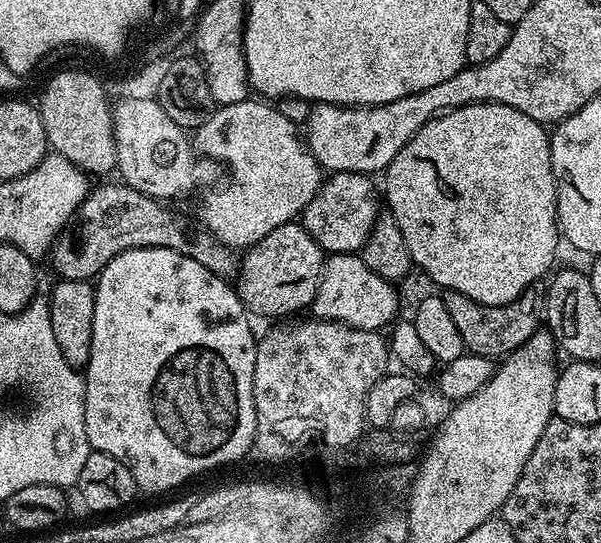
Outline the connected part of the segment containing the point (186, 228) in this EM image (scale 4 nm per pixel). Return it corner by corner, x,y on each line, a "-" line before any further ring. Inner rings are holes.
124,183
90,188
87,199
77,208
75,223
53,243
48,260
53,261
56,276
63,281
93,281
115,255
128,249
163,247
203,263
207,271
226,279
239,273
239,253
204,227
192,225
173,207
155,197
148,197

